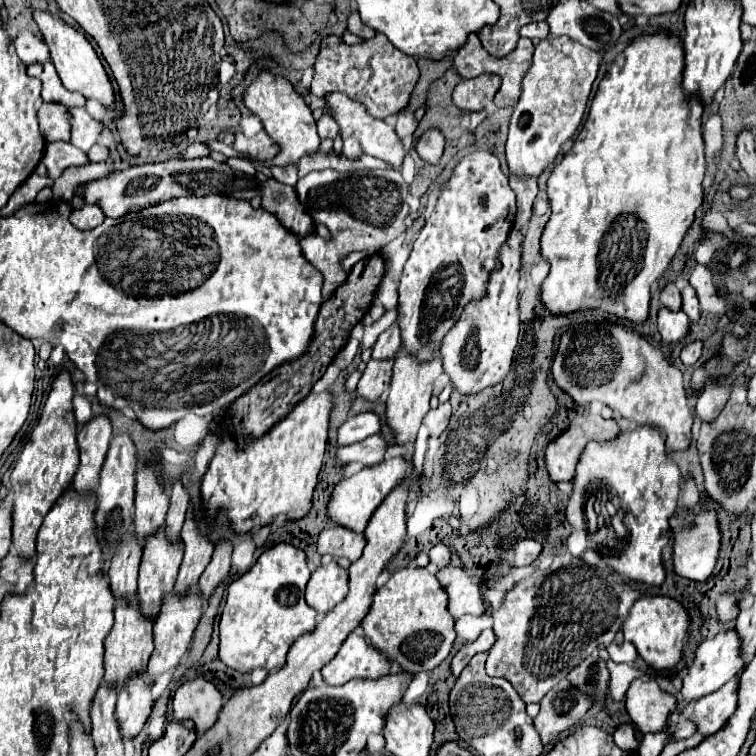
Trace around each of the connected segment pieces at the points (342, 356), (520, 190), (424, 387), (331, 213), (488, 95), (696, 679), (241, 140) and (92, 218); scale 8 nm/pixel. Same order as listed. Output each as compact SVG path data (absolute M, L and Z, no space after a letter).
M348 341L346 347L336 355L334 365L336 365L338 369L346 369L346 367L352 363L352 359L356 357L356 353L358 353L358 341Z
M510 175L510 187L514 189L514 193L518 197L518 215L516 215L514 227L524 233L528 223L530 223L530 217L532 217L532 203L534 203L534 197L538 193L538 185L534 179L520 181L518 177Z
M404 351L396 353L394 359L394 375L390 383L390 393L386 399L386 415L384 421L388 429L392 431L394 445L402 447L404 453L402 457L410 463L412 461L412 451L414 451L414 441L418 435L418 429L422 425L424 415L430 411L430 395L432 395L432 381L442 373L442 361L440 355L434 353L434 359L430 363L416 363L410 355L404 355Z
M334 169L312 171L298 181L296 193L314 223L326 225L332 235L330 241L324 241L318 235L300 239L306 259L324 275L324 299L328 299L336 287L346 281L346 271L338 267L340 255L364 249L382 249L404 231L404 217L408 215L408 185L398 169L362 169L352 173L338 173Z
M480 75L468 81L460 81L454 91L454 103L460 109L480 111L496 95L500 79L496 75Z
M720 631L714 639L706 639L698 651L696 651L696 659L694 663L690 665L690 671L688 675L684 677L684 685L678 693L678 711L686 709L690 703L694 703L696 699L712 693L712 691L718 691L724 683L728 683L728 679L732 679L742 663L740 663L740 639L736 639L736 631Z
M236 131L232 147L238 153L248 153L256 161L270 161L278 153L278 145L266 135L266 131L260 131L254 137L246 137L242 131Z
M84 205L74 209L70 215L70 223L78 229L94 229L104 221L104 213L98 205Z

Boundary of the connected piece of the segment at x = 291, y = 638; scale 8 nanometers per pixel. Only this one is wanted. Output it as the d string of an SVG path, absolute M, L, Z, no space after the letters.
M278 543L266 549L250 571L232 581L220 615L218 655L222 663L240 673L284 667L290 645L316 627L316 611L304 601L308 579L310 569L306 565L306 553L294 545Z

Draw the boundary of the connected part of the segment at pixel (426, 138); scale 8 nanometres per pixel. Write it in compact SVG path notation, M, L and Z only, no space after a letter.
M432 127L432 131L424 131L424 135L420 135L414 141L414 147L416 147L416 153L420 155L420 159L424 159L430 165L438 165L442 153L444 153L444 145L446 145L444 135L440 135L440 131L436 131L434 127Z

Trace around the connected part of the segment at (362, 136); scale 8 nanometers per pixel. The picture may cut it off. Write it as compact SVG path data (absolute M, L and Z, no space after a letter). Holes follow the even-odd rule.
M331 93L324 95L324 101L328 101L326 105L326 113L330 117L336 119L336 123L340 125L340 135L343 139L342 155L348 157L348 159L356 159L360 155L368 154L372 157L378 157L378 159L384 159L386 163L390 163L392 167L400 167L402 165L402 159L406 155L404 147L402 147L402 141L398 139L398 135L394 133L394 127L392 123L386 123L382 119L374 119L372 115L366 113L366 109L348 99L344 93ZM358 139L358 141L356 141Z

